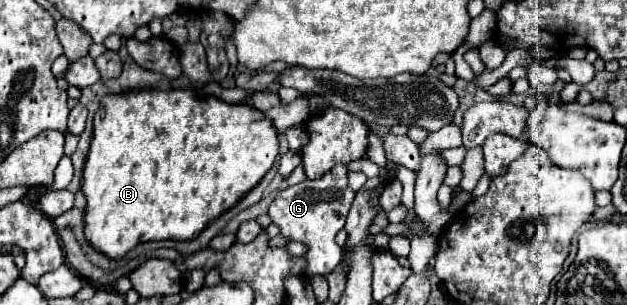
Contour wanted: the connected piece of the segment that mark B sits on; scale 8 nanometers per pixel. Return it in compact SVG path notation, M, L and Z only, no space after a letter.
M141 89L141 91L125 91L117 95L105 95L101 99L101 105L95 113L95 131L93 131L93 141L91 149L87 155L87 163L83 169L83 193L87 197L87 209L85 209L85 237L87 241L99 249L101 253L117 259L123 257L127 251L131 251L139 241L161 241L161 239L173 239L173 241L187 241L197 237L209 221L217 219L221 213L231 209L245 193L249 193L261 179L263 175L271 169L275 163L275 157L279 153L279 133L273 127L273 121L267 119L259 109L247 105L247 103L223 103L217 97L207 97L201 99L197 97L191 89Z

